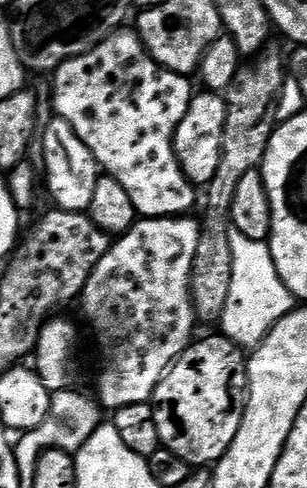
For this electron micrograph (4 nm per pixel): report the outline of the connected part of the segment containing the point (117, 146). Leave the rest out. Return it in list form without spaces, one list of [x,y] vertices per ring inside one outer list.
[[[117,31],[111,33],[105,41],[95,45],[90,51],[62,63],[51,74],[52,105],[55,116],[66,119],[70,127],[74,127],[74,135],[90,147],[94,159],[107,176],[118,179],[122,187],[130,195],[130,203],[134,203],[137,214],[141,218],[179,217],[193,212],[196,205],[196,193],[188,176],[176,158],[172,146],[172,137],[176,133],[178,123],[182,123],[182,115],[190,107],[194,96],[194,88],[187,76],[163,69],[148,54],[140,42],[140,34],[135,31]]]

